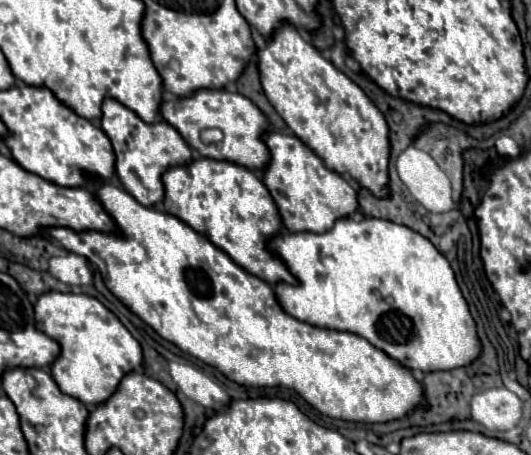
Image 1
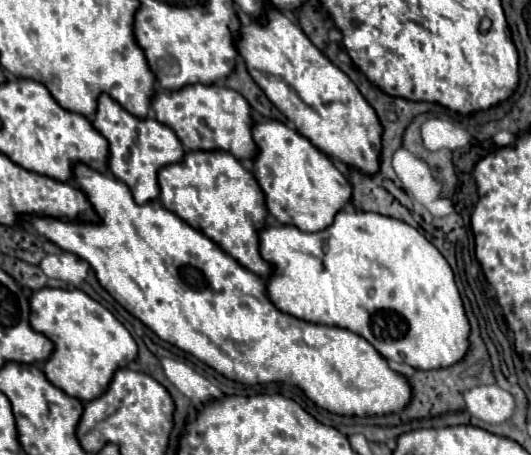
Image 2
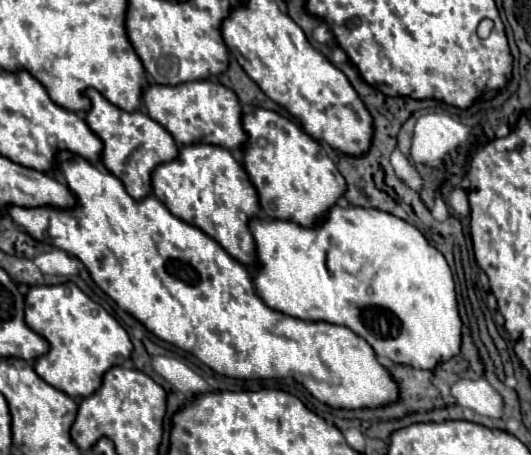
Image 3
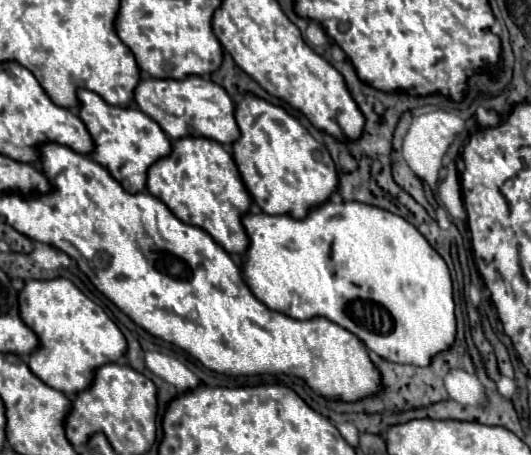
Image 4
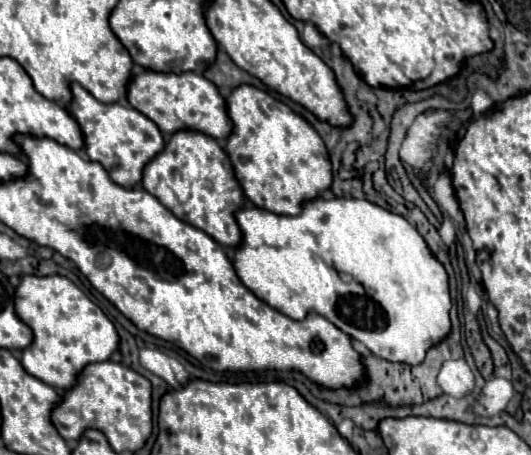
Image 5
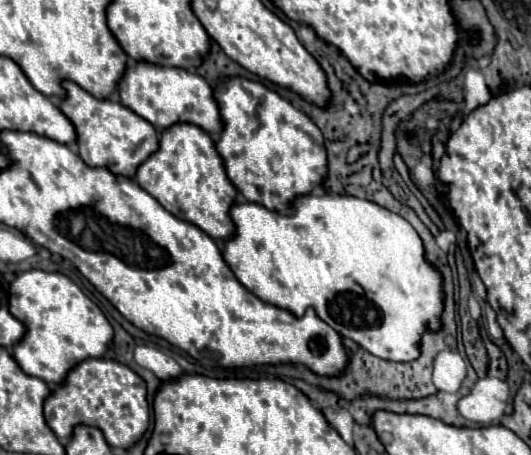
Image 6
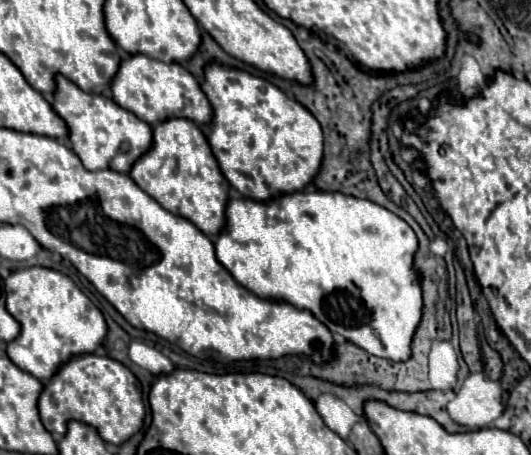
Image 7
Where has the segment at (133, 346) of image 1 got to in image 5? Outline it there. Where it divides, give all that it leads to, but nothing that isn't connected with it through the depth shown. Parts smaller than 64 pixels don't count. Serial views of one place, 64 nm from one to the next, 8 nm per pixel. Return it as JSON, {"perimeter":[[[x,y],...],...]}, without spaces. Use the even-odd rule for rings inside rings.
{"perimeter":[[[28,274],[22,276],[16,292],[14,292],[14,308],[18,318],[30,326],[34,338],[32,344],[24,350],[20,350],[20,362],[30,372],[34,378],[58,388],[58,390],[68,390],[74,386],[78,372],[92,362],[102,362],[112,356],[112,352],[118,348],[118,334],[114,324],[106,318],[106,314],[68,278],[64,276],[36,276]]]}

